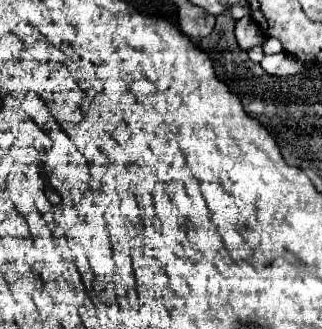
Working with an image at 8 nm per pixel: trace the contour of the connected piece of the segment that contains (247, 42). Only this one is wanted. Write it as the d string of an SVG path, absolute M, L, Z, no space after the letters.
M247 15L235 23L235 39L239 49L249 51L255 45L259 45L265 39L265 35L261 33L261 29L257 29L257 23Z

